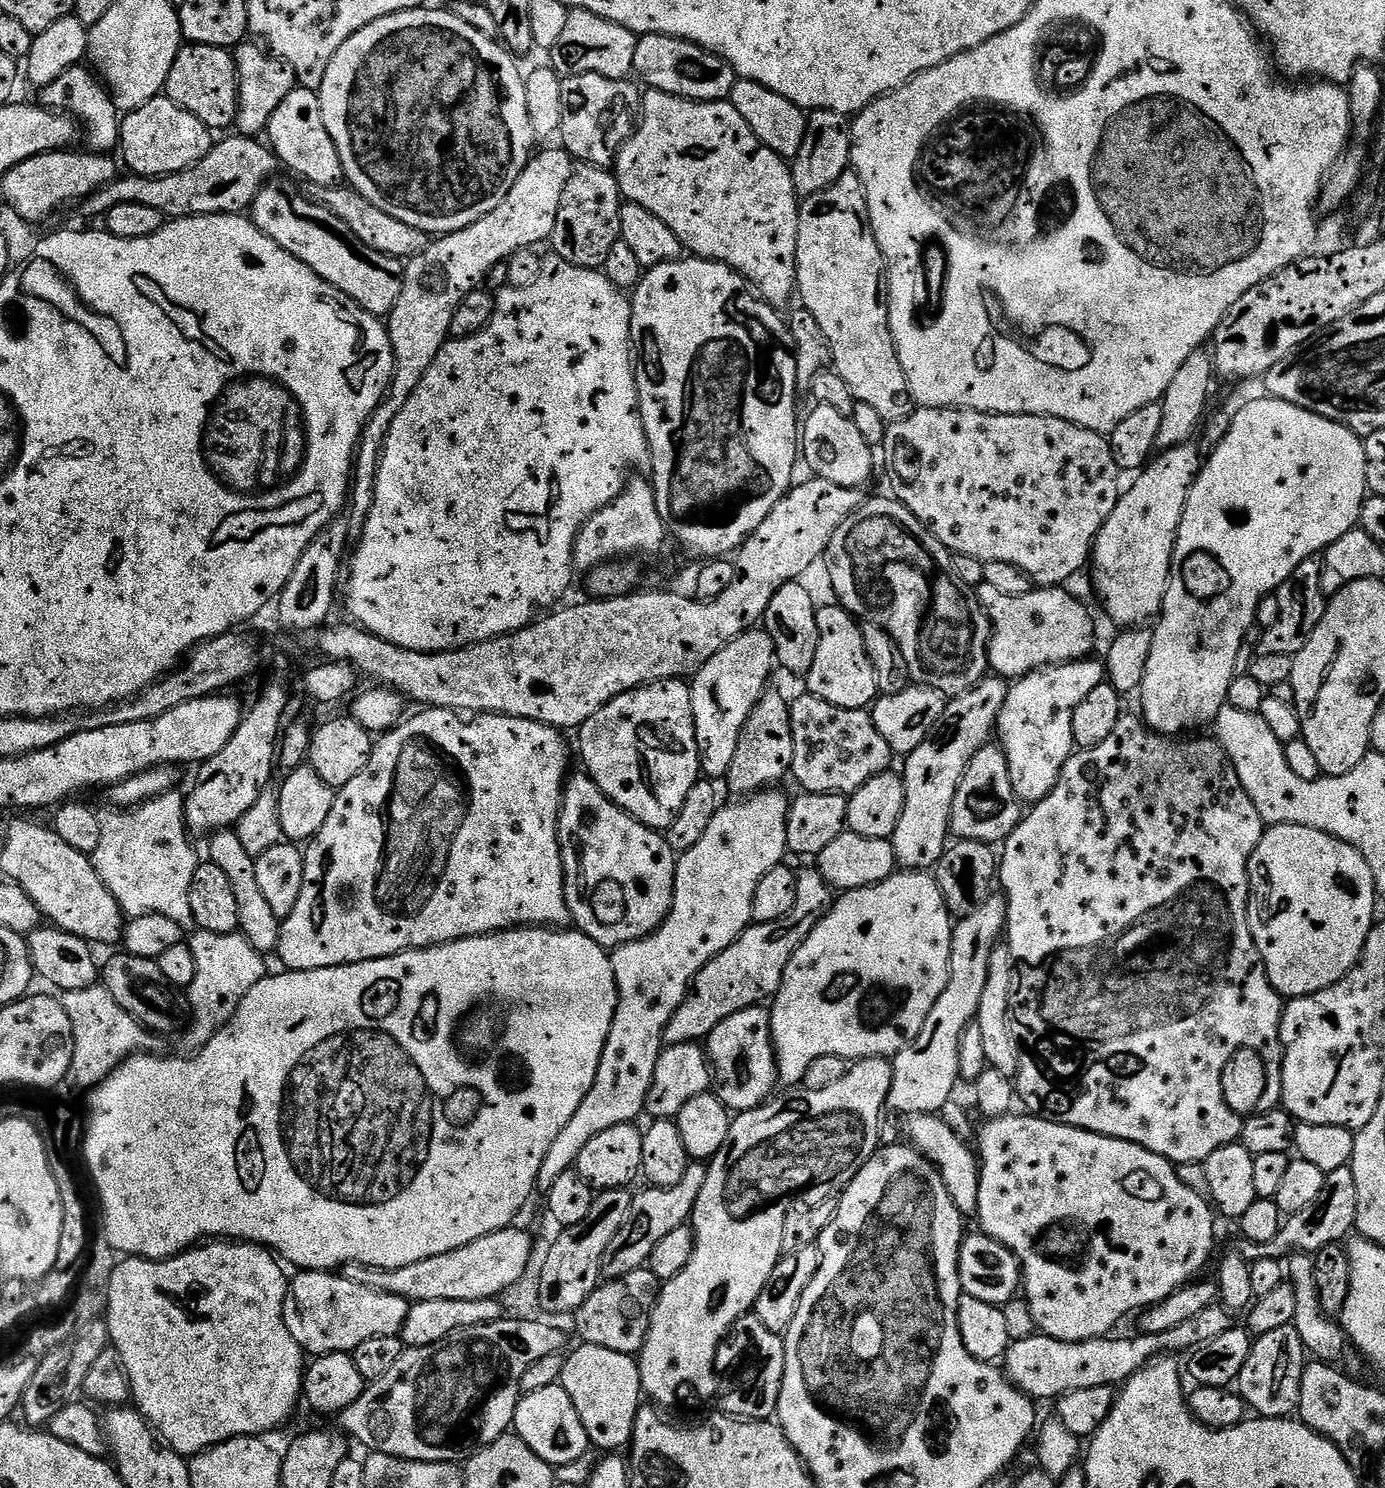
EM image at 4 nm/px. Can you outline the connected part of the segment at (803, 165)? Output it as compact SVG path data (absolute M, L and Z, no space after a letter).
M821 108L809 111L808 129L802 138L802 150L791 161L792 181L797 197L813 196L828 186L834 186L854 160L854 124L851 119L834 110Z

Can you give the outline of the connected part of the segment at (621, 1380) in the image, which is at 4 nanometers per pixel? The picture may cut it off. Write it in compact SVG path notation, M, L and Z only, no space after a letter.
M581 1343L579 1347L564 1356L564 1369L558 1382L566 1394L570 1394L570 1402L574 1402L574 1410L578 1410L582 1426L586 1426L588 1442L593 1449L601 1448L604 1454L627 1449L632 1442L636 1415L642 1407L637 1357L606 1350L606 1346Z

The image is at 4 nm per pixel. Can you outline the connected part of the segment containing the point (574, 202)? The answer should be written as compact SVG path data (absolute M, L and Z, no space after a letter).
M595 164L573 167L570 182L562 190L562 206L558 206L558 222L550 237L550 245L557 257L574 266L603 269L606 254L620 238L620 205L622 197L615 175Z

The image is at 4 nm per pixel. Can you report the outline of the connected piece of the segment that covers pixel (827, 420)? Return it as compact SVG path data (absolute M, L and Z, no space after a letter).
M830 406L813 407L813 412L802 420L802 458L810 462L819 479L834 482L847 488L865 487L864 483L872 476L872 456L874 449L868 445L866 438L858 434L858 426L850 416L830 410Z

